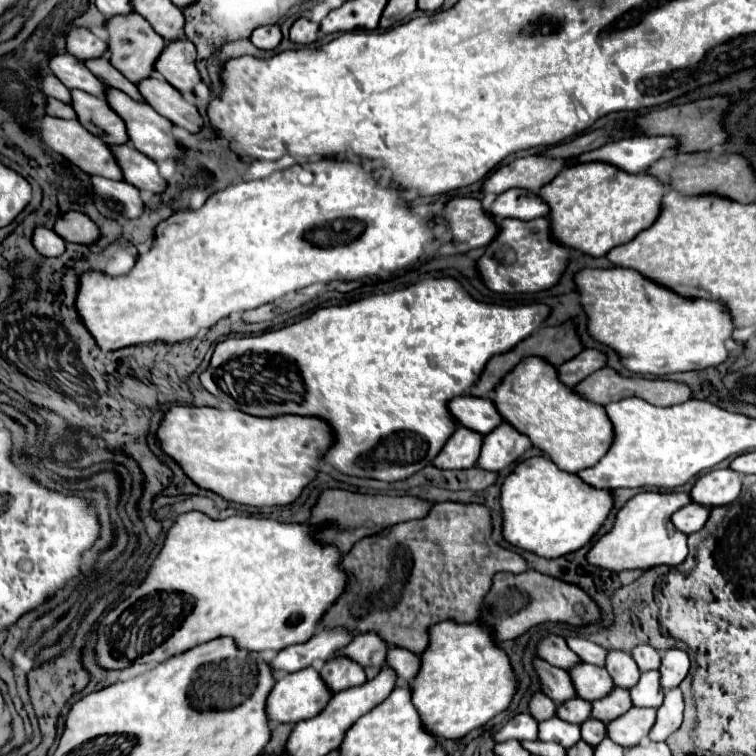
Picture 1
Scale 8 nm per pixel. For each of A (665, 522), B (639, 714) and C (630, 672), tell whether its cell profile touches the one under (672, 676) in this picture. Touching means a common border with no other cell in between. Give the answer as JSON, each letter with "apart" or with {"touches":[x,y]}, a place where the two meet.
{"A":"apart","B":"apart","C":"apart"}

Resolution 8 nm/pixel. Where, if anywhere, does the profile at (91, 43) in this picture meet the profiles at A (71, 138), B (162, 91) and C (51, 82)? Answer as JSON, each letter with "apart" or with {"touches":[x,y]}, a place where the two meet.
{"A":"apart","B":"apart","C":"apart"}

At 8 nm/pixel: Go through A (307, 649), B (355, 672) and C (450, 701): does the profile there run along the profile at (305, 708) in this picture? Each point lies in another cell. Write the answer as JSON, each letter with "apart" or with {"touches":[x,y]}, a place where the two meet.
{"A":{"touches":[299,670]},"B":{"touches":[324,680]},"C":"apart"}

